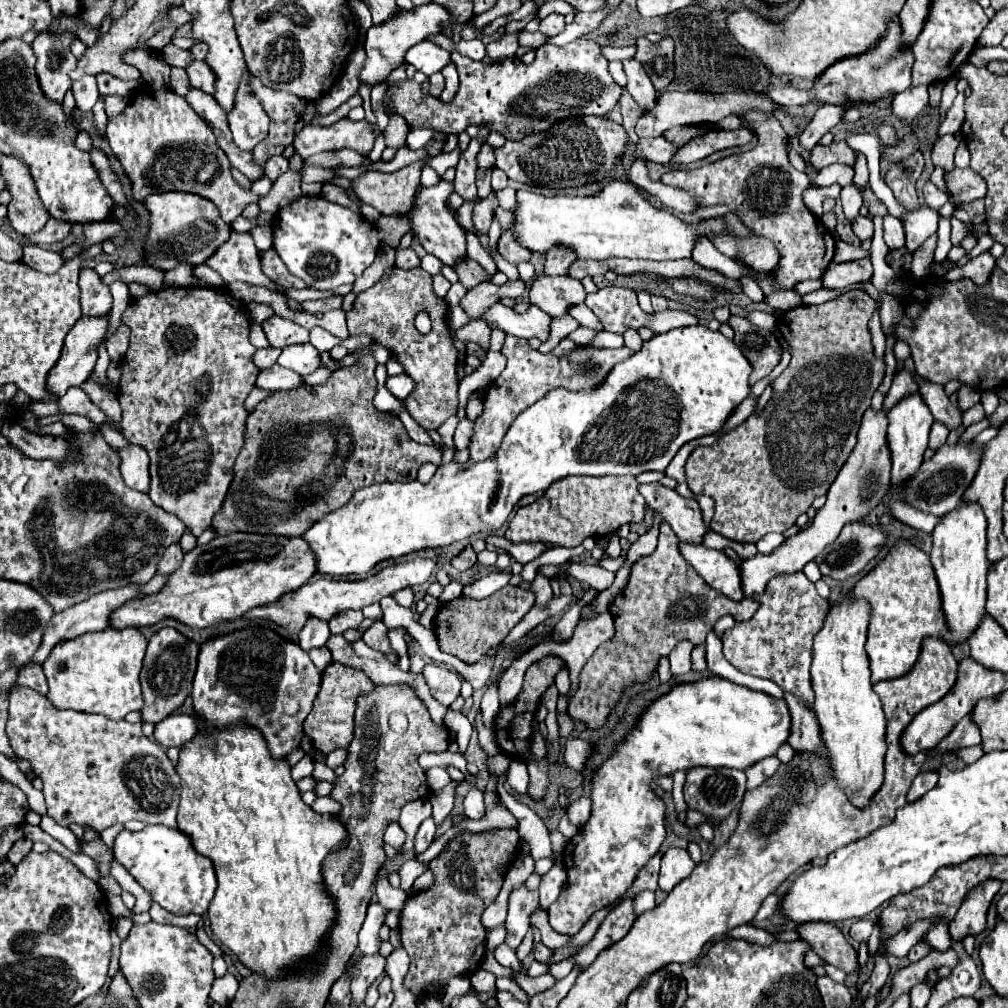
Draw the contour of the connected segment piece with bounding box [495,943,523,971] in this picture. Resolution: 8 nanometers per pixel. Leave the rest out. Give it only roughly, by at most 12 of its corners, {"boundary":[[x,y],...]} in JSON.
{"boundary":[[505,943],[495,949],[495,959],[511,969],[521,969],[515,951]]}

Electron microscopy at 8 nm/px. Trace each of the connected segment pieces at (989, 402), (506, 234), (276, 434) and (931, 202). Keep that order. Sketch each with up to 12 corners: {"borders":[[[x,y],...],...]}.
{"borders":[[[995,391],[981,393],[987,417],[995,413],[999,405],[999,397]],[[503,231],[499,253],[511,263],[531,261],[531,251],[521,247],[511,231]],[[375,359],[247,417],[217,535],[301,537],[441,449],[375,409]],[[931,181],[923,187],[925,205],[939,211],[947,195]]]}

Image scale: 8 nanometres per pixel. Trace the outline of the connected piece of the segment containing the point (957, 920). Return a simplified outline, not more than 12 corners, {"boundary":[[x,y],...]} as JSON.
{"boundary":[[989,879],[961,903],[949,923],[953,939],[985,929],[987,909],[1001,883]]}

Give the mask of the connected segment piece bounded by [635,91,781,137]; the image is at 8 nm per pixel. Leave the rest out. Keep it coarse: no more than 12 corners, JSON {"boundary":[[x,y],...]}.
{"boundary":[[665,91],[635,125],[659,137],[675,125],[713,125],[727,115],[781,107],[757,93]]}

